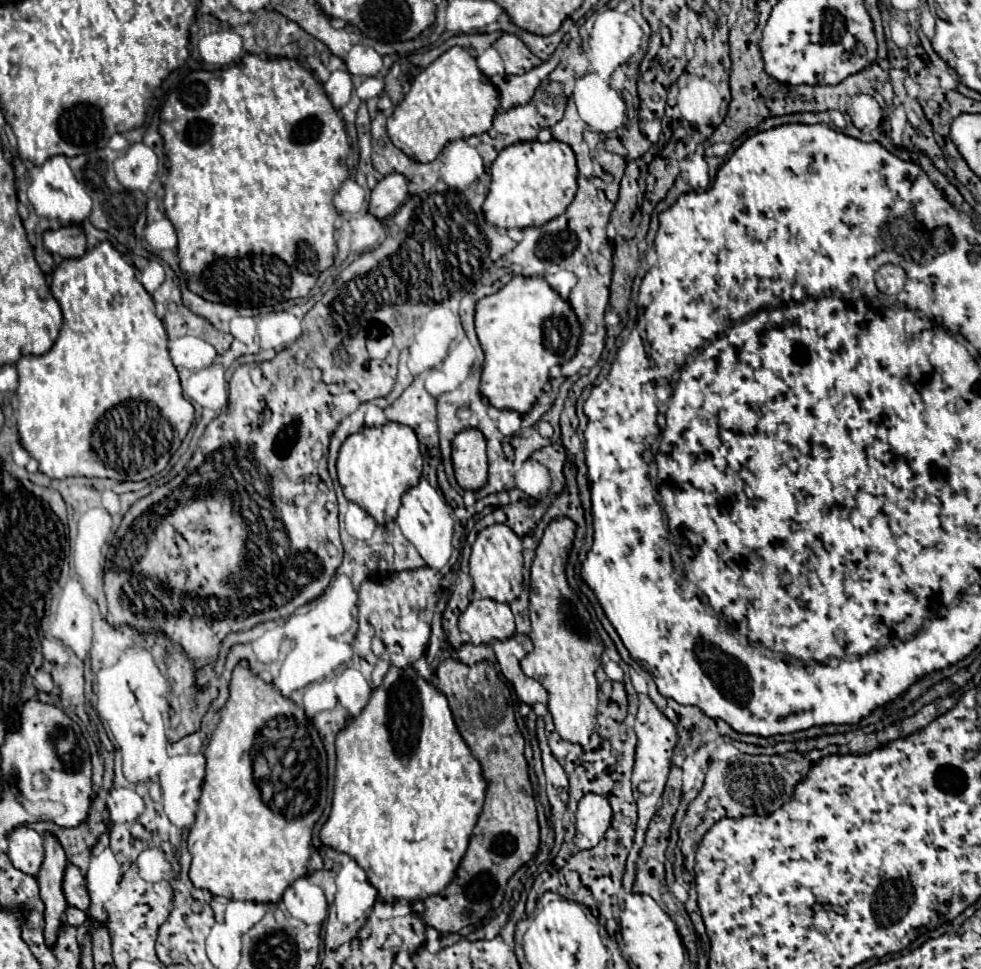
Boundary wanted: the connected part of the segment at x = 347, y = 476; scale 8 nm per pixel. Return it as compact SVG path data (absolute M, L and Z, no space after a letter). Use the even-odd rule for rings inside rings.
M386 423L382 427L362 427L358 433L346 437L340 447L338 481L346 499L366 509L376 523L386 525L396 519L400 497L414 487L422 475L422 455L414 431L400 423Z

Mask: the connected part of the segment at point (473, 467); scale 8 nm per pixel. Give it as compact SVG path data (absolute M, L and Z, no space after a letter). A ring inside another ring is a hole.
M464 429L452 441L452 461L456 481L462 489L476 491L486 483L486 439L478 429Z

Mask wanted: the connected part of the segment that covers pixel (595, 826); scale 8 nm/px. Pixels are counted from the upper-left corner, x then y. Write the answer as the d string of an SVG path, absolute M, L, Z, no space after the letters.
M586 793L576 811L576 837L574 843L580 849L592 849L600 843L606 829L610 827L612 809L606 797Z

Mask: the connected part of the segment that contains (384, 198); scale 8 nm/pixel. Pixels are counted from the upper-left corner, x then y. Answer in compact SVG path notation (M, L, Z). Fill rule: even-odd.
M390 173L372 189L370 213L378 219L386 219L396 213L396 209L408 197L408 179L400 173Z

